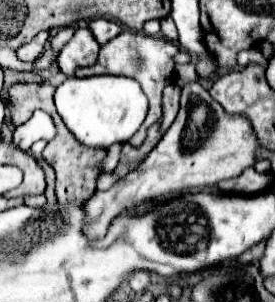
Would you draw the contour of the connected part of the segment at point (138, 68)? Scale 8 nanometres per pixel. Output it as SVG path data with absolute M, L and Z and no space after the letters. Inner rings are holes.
M121 31L115 39L111 39L109 43L105 43L99 51L99 59L95 65L91 67L81 67L75 71L77 77L91 77L91 75L125 75L125 77L131 77L135 79L143 93L147 95L149 99L149 113L143 121L143 125L139 127L139 131L129 139L129 143L133 147L141 147L143 141L145 141L145 135L147 135L147 129L161 121L161 91L171 85L175 81L175 61L173 57L179 53L179 47L161 37L161 35L147 35L143 31Z

